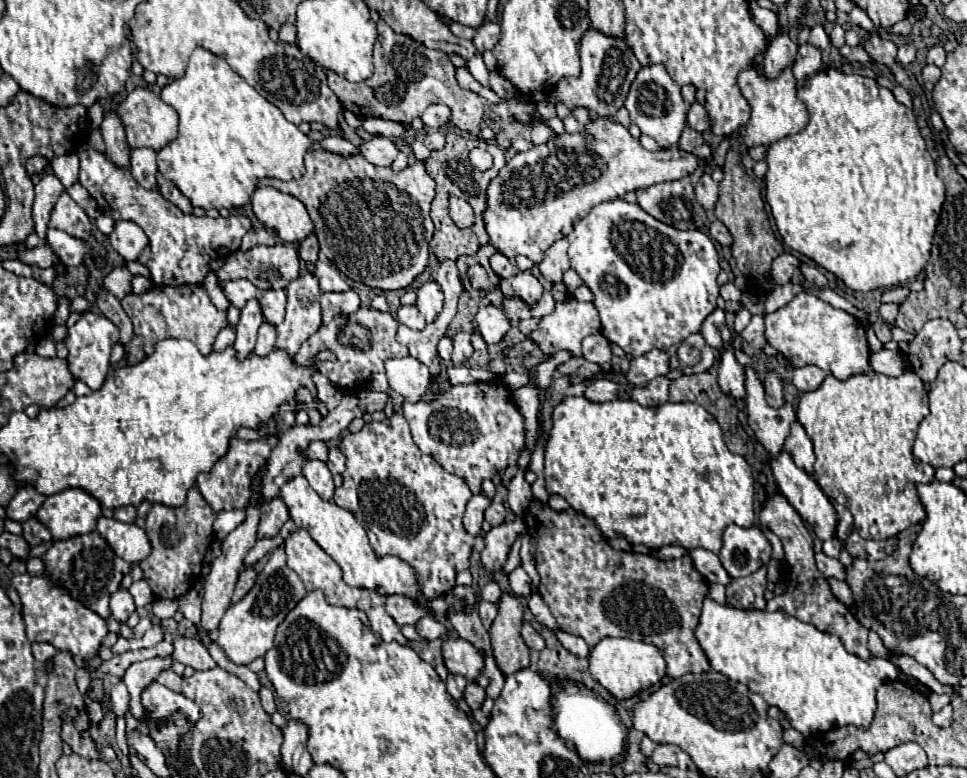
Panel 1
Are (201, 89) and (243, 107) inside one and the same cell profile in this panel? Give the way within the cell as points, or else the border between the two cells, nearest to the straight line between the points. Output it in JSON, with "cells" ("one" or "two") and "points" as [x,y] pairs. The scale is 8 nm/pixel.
{"cells":"one","points":[[221,106]]}

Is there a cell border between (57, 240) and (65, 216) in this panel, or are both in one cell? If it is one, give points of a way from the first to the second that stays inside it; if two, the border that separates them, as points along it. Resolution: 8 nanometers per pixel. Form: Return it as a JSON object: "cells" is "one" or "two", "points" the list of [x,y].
{"cells":"two","points":[[48,228],[60,229],[61,231],[65,231],[65,233],[71,235],[71,237],[76,237],[77,239],[81,239],[81,241],[86,242]]}

